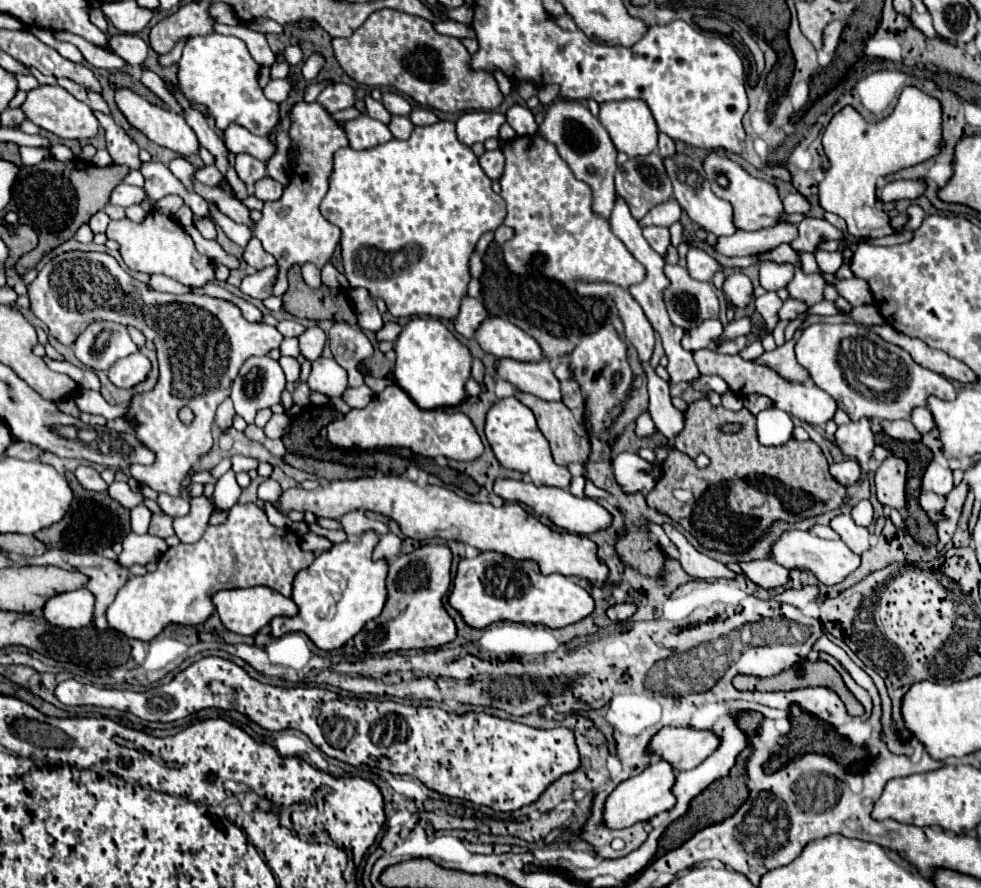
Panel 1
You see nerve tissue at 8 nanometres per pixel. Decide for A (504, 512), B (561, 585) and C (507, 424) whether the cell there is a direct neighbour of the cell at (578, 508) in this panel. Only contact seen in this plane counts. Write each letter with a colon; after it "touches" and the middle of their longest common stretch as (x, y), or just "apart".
A: touches (574, 533)
B: apart
C: touches (549, 485)

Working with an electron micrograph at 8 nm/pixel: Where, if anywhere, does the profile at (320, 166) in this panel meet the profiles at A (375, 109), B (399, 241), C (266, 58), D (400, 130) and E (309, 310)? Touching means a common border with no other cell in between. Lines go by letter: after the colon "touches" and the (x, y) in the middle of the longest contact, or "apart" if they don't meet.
A: apart
B: touches (325, 195)
C: apart
D: apart
E: touches (287, 279)

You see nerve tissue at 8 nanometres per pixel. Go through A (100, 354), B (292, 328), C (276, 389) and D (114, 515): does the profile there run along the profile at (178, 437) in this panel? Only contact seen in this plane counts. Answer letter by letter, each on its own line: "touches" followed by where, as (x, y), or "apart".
A: touches (95, 321)
B: touches (279, 332)
C: touches (239, 369)
D: apart

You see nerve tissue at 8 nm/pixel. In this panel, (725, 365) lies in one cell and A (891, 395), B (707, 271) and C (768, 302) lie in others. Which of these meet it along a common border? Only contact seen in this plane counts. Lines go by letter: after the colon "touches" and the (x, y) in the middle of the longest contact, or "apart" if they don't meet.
A: touches (825, 392)
B: apart
C: apart

